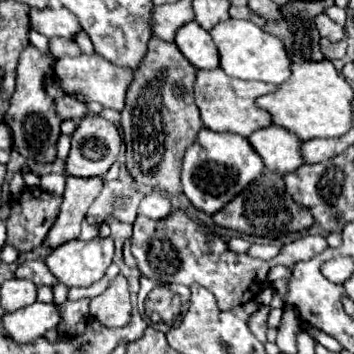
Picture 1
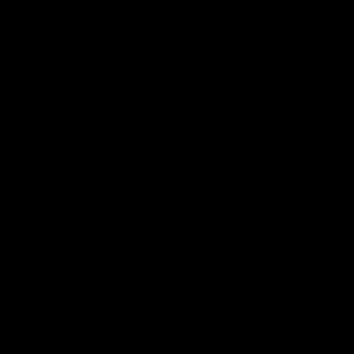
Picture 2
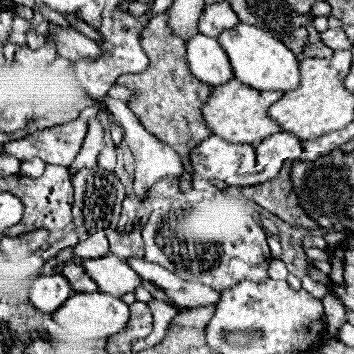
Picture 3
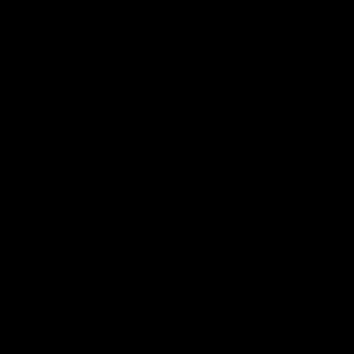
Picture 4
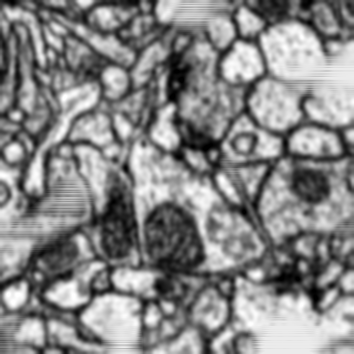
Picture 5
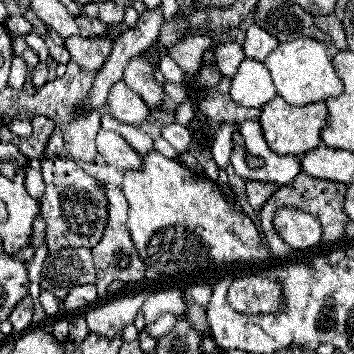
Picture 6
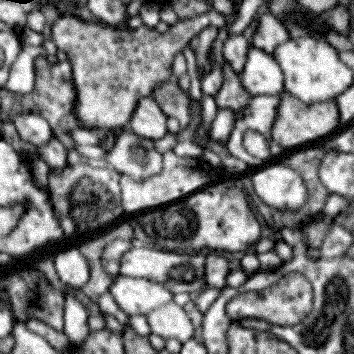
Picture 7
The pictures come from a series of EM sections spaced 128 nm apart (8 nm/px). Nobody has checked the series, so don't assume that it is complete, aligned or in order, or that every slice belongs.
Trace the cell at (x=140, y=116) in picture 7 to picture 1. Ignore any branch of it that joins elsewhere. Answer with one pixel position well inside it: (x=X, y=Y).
(x=53, y=22)

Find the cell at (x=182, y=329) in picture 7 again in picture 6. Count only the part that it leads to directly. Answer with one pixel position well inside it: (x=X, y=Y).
(x=170, y=300)

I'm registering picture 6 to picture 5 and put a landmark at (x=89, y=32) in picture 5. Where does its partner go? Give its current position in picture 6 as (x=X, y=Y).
(x=89, y=37)

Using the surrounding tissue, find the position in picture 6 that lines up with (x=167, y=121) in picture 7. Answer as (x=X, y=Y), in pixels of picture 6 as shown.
(x=159, y=120)

